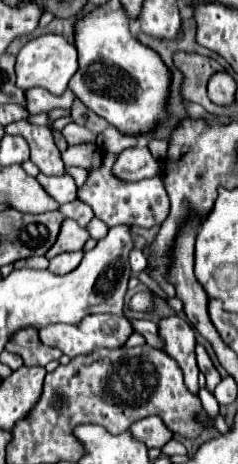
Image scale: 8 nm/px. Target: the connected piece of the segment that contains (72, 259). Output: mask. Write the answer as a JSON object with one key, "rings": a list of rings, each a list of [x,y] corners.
{"rings":[[[63,252],[63,254],[57,254],[55,258],[49,260],[49,272],[53,274],[67,274],[71,270],[75,270],[75,266],[79,266],[83,258],[83,252]]]}

